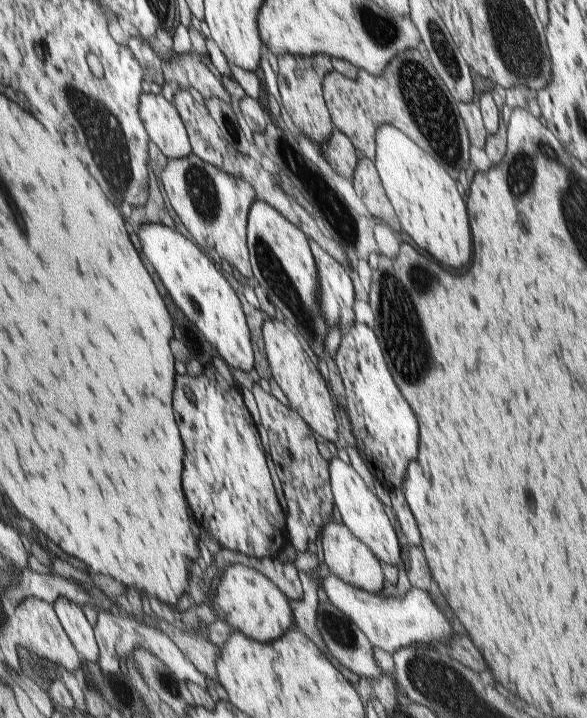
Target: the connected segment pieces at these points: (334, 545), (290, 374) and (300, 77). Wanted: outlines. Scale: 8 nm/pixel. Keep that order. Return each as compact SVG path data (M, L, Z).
M336 521L324 526L321 538L318 542L320 556L322 556L329 571L350 586L360 588L368 594L380 594L384 588L384 574L378 562L378 556L371 547L366 546L362 540L356 538L345 524L337 524Z
M268 318L264 322L262 330L263 353L267 355L271 374L288 398L290 408L294 409L306 421L306 424L320 440L337 443L338 431L334 415L334 402L332 402L332 396L328 391L328 385L316 368L316 364L306 353L307 350L304 350L296 334L288 329L284 322Z
M316 54L315 57L305 56L277 56L278 59L278 88L282 97L282 106L286 108L292 122L302 135L316 144L323 154L322 148L332 136L335 127L331 119L327 104L323 97L322 81L330 72L334 71L332 59L326 54Z

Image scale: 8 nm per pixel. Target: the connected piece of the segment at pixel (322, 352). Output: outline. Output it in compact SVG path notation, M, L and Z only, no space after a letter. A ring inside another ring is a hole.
M257 200L250 208L248 215L248 252L254 280L269 294L269 298L278 308L284 318L296 326L309 349L318 356L319 360L331 358L326 350L326 336L329 328L320 304L318 304L318 272L316 262L312 258L311 248L308 248L306 232L292 223L271 203Z

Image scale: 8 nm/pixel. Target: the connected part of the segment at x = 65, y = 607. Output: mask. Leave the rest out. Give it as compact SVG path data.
M64 597L56 602L55 607L62 624L84 659L99 662L100 646L98 646L98 640L96 640L94 626L82 610L83 606L74 602L70 597Z

